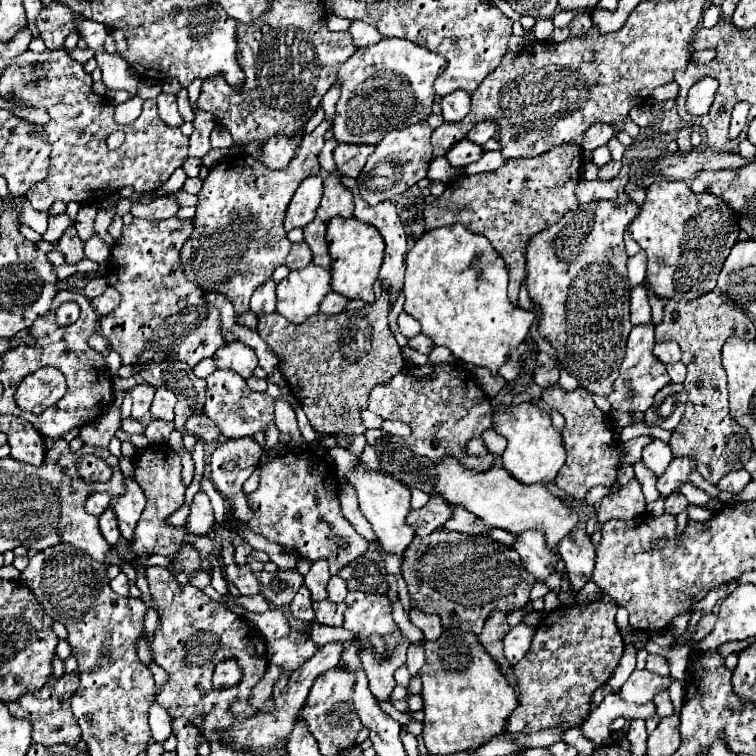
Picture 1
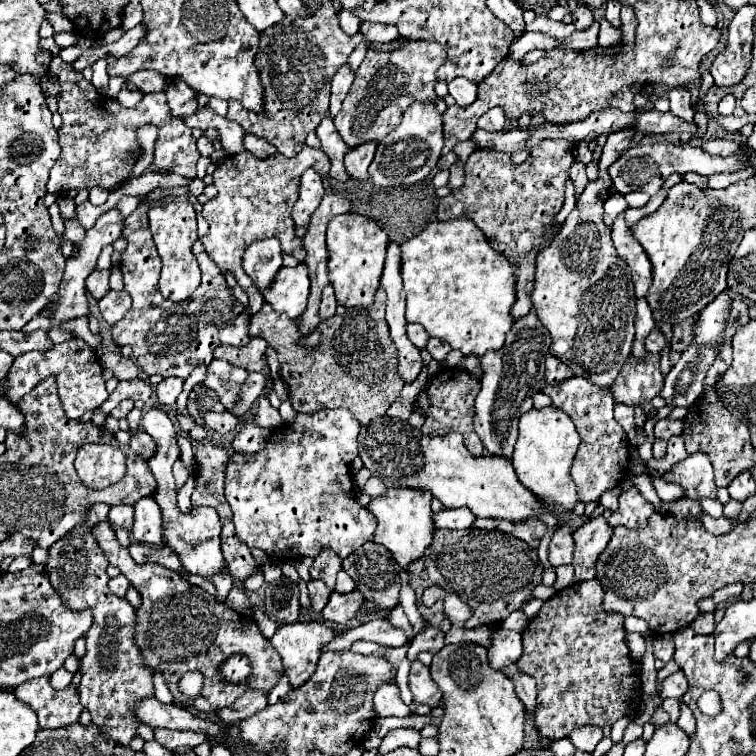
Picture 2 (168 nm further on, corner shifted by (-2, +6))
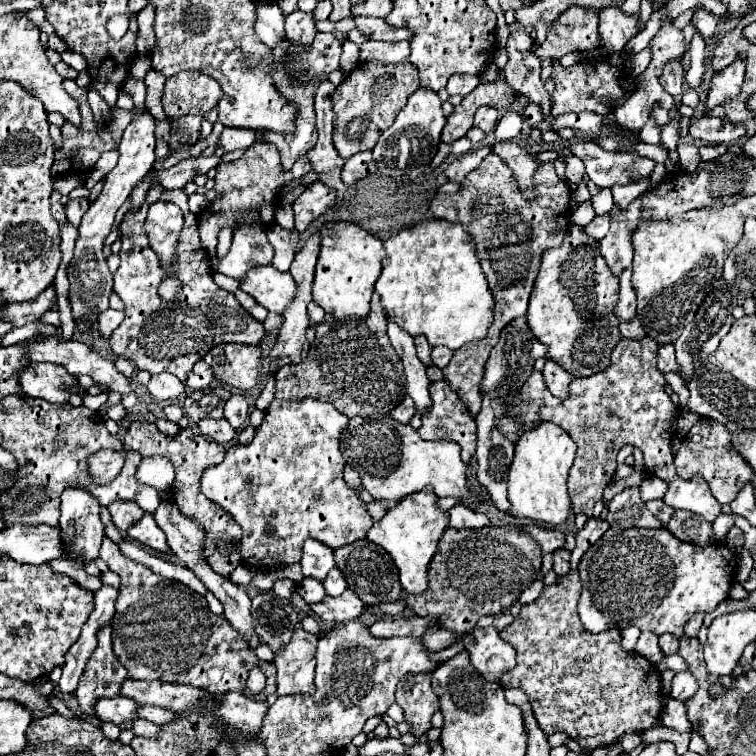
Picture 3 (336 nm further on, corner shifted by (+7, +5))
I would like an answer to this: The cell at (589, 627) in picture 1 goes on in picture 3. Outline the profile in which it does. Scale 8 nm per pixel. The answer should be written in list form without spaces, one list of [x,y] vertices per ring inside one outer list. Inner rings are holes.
[[[570,570],[558,584],[546,586],[534,602],[522,606],[510,628],[500,632],[500,636],[510,642],[518,654],[516,666],[500,678],[500,684],[510,684],[512,688],[522,688],[526,692],[538,726],[546,736],[562,730],[580,746],[594,750],[616,742],[626,732],[642,732],[658,724],[664,698],[660,694],[660,672],[644,656],[622,650],[618,628],[608,628],[600,634],[592,634],[582,628],[576,612],[580,592],[580,576],[576,570]]]

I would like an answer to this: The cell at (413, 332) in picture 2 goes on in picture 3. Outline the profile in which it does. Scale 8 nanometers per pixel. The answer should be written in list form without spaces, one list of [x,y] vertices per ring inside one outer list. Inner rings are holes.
[[[414,336],[414,344],[416,344],[416,350],[418,350],[418,358],[428,366],[428,364],[432,364],[430,362],[430,344],[428,344],[428,340],[424,338],[424,336]]]

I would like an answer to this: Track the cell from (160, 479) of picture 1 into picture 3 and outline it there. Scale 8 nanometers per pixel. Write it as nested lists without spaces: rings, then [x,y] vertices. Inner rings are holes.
[[[148,456],[138,466],[138,480],[156,490],[168,490],[174,482],[174,466],[164,456]]]

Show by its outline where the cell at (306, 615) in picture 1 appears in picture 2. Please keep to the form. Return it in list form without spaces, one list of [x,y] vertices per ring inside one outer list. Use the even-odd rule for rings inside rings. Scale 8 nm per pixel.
[[[309,581],[309,597],[311,597],[311,605],[315,613],[321,613],[321,609],[327,605],[329,595],[333,593],[333,589],[329,589],[323,581]]]

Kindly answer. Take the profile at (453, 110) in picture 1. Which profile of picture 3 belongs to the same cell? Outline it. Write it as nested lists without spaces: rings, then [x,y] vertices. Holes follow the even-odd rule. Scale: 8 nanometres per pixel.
[[[452,76],[446,84],[446,90],[450,96],[466,96],[478,86],[480,78],[478,76]]]

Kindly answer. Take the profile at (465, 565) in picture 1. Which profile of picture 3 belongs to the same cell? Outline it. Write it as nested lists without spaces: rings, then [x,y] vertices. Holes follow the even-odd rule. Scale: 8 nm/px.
[[[486,526],[478,530],[448,528],[438,542],[434,558],[428,564],[428,588],[412,596],[404,592],[402,600],[414,614],[438,618],[440,628],[450,630],[454,634],[466,634],[476,628],[476,622],[482,616],[496,616],[502,610],[508,610],[520,598],[522,590],[526,590],[534,582],[534,576],[542,578],[540,562],[542,562],[542,552],[538,544],[534,544],[530,536],[514,530],[512,526]]]

